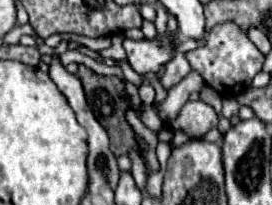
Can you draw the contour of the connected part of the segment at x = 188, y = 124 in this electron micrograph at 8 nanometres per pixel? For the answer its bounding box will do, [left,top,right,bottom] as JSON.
[169,100,219,136]

